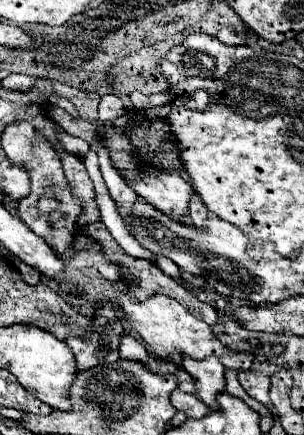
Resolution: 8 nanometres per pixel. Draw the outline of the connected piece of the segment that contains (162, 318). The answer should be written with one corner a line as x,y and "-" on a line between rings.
119,293
117,303
123,309
125,319
129,321
133,331
161,359
173,359
173,357
179,357
179,355
189,355
193,359
205,359
209,355
215,355
227,369
237,369
237,371
239,369
249,369
251,363
253,363
253,353
251,351
233,351
233,349
225,347
215,337
211,327
207,323
203,323
203,319
191,315
181,303
177,303
175,299
171,299
167,295
155,293
155,295
147,297
147,301
135,301
127,293

